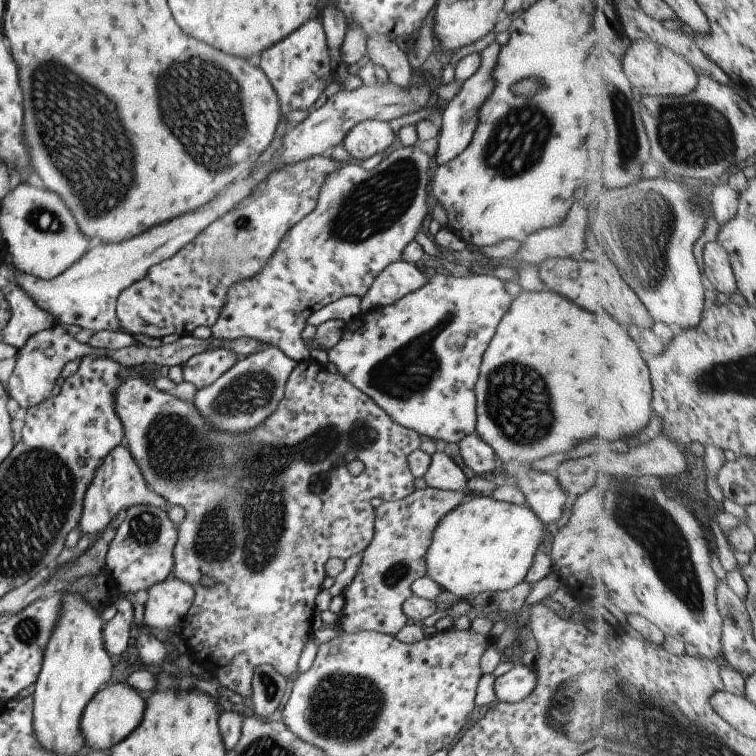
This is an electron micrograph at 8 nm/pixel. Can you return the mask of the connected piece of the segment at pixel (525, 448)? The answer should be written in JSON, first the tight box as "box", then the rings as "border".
{"box":[474,292,655,464],"border":[[[521,292],[500,319],[483,354],[480,376],[474,386],[474,431],[492,447],[499,464],[510,460],[532,463],[574,448],[578,454],[585,453],[594,446],[578,446],[580,440],[594,438],[606,446],[644,432],[655,414],[655,384],[650,362],[646,362],[630,332],[612,314],[586,312],[554,292]]]}

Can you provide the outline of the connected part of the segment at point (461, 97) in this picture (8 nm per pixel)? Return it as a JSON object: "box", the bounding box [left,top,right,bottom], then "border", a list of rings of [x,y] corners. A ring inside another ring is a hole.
{"box":[436,41,500,166],"border":[[[494,41],[481,52],[482,60],[480,60],[480,68],[478,72],[462,83],[460,92],[449,101],[446,109],[442,112],[442,121],[440,124],[440,132],[438,135],[438,148],[436,151],[437,166],[448,164],[450,160],[454,160],[456,156],[462,154],[468,144],[470,144],[474,130],[476,130],[477,117],[480,112],[480,106],[484,104],[484,100],[488,100],[488,96],[492,94],[492,88],[496,88],[496,80],[494,80],[494,68],[498,62],[498,52],[500,52],[500,44]]]}

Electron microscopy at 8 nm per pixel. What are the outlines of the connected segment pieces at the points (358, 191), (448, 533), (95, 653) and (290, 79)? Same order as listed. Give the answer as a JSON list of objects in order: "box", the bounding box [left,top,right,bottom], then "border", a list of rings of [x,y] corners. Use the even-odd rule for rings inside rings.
[{"box":[211,145,430,364],"border":[[[396,145],[382,158],[381,162],[372,170],[365,170],[361,162],[350,161],[344,164],[340,170],[336,170],[332,176],[328,176],[328,180],[324,182],[324,188],[320,188],[318,204],[316,208],[304,216],[298,224],[294,224],[280,240],[276,252],[272,254],[268,264],[252,278],[248,280],[240,280],[236,284],[232,284],[232,288],[228,288],[228,296],[226,296],[226,306],[222,308],[216,324],[211,326],[211,336],[214,338],[228,338],[232,340],[234,338],[255,338],[260,342],[266,342],[266,344],[276,346],[280,348],[288,358],[295,360],[297,364],[300,364],[301,360],[310,359],[310,350],[304,345],[300,333],[305,325],[310,321],[311,316],[320,308],[324,308],[327,304],[336,302],[338,298],[344,298],[344,296],[358,296],[362,298],[368,289],[372,286],[376,276],[380,274],[388,266],[394,262],[402,261],[402,250],[406,248],[406,244],[410,240],[414,239],[417,234],[417,230],[420,228],[426,228],[428,219],[426,215],[428,214],[429,204],[428,204],[428,185],[430,184],[430,156],[423,152],[418,146],[411,145],[402,147]]]},{"box":[426,496,552,600],"border":[[[476,496],[476,498],[470,497],[467,498],[458,508],[454,508],[452,512],[448,512],[448,516],[444,516],[442,520],[440,520],[440,524],[434,528],[434,532],[432,532],[432,542],[430,542],[430,546],[428,546],[428,550],[426,550],[426,575],[432,580],[436,581],[436,584],[439,584],[441,588],[445,588],[448,592],[452,592],[452,594],[456,594],[459,596],[461,600],[469,600],[471,597],[478,595],[480,592],[486,592],[490,590],[508,590],[512,587],[515,587],[519,582],[522,582],[528,572],[532,570],[532,562],[534,562],[534,556],[536,556],[536,552],[538,552],[538,546],[542,543],[548,543],[545,540],[545,537],[551,536],[552,528],[542,524],[540,520],[538,520],[536,514],[532,512],[532,508],[528,506],[518,506],[513,504],[506,504],[506,502],[498,502],[494,500],[491,496],[482,497]]]},{"box":[32,594,112,754],"border":[[[64,594],[62,598],[62,612],[58,618],[58,624],[48,640],[43,654],[43,663],[40,674],[35,682],[34,696],[34,720],[32,730],[37,737],[38,744],[44,744],[46,748],[58,753],[73,754],[80,752],[85,745],[82,730],[80,730],[80,718],[90,699],[104,686],[104,682],[112,678],[111,655],[106,652],[103,641],[103,626],[105,622],[101,613],[96,612],[94,604],[88,604],[86,596],[80,594]]]},{"box":[259,15,334,115],"border":[[[320,15],[312,16],[286,38],[264,50],[259,67],[276,90],[282,115],[292,110],[310,110],[319,104],[325,87],[334,82],[330,68],[330,48]]]}]

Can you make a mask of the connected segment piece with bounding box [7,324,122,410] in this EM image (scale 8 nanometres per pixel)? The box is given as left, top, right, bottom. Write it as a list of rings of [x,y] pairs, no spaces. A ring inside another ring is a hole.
[[[56,325],[54,328],[37,332],[26,340],[22,348],[17,349],[16,366],[9,378],[8,394],[14,398],[20,408],[28,410],[44,402],[51,394],[56,380],[62,372],[62,368],[72,362],[72,360],[82,360],[84,356],[108,356],[110,360],[116,360],[122,364],[122,358],[118,356],[118,350],[94,348],[90,344],[82,344],[74,337],[74,333],[66,332],[62,325]]]

